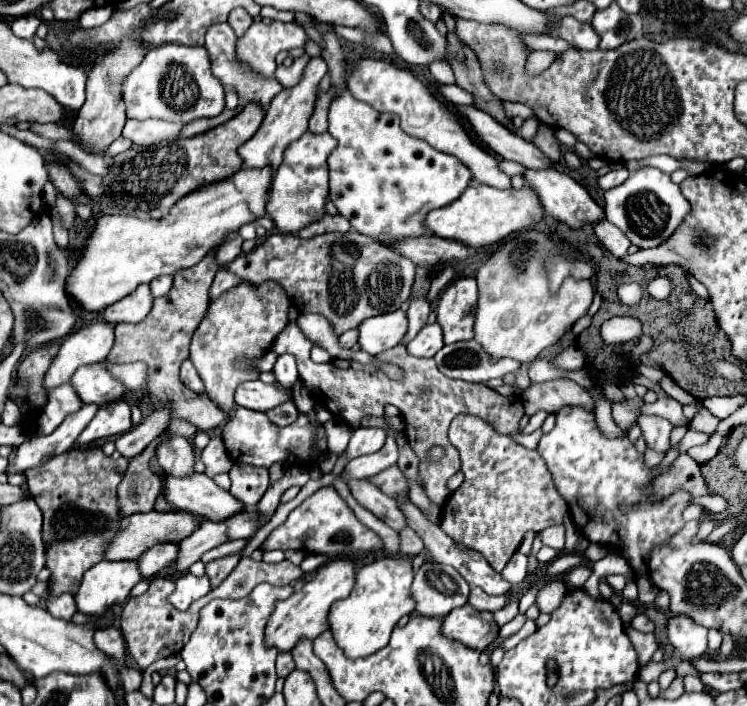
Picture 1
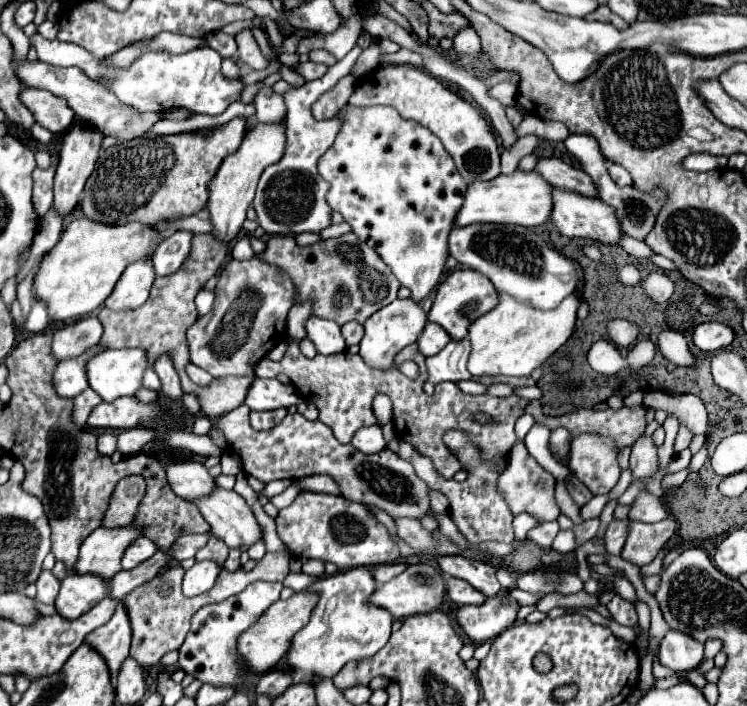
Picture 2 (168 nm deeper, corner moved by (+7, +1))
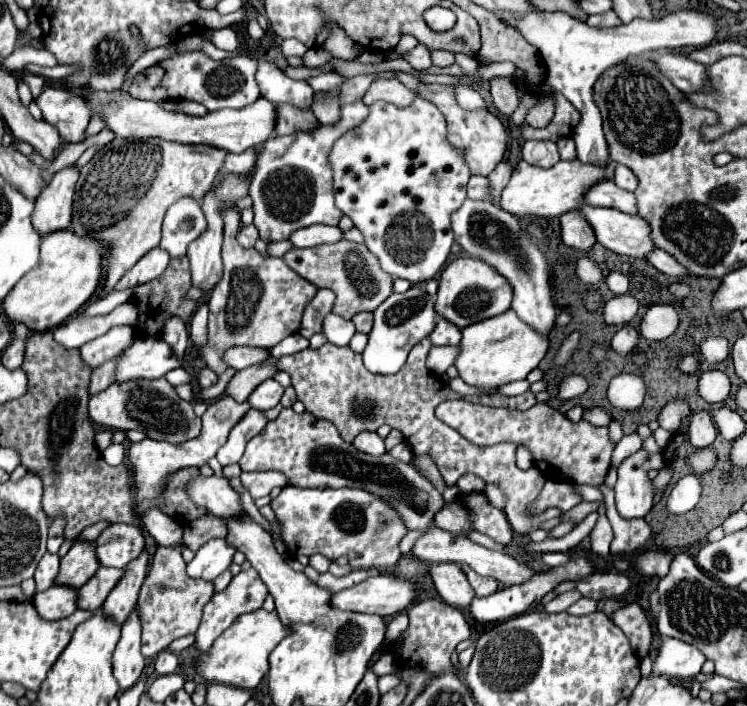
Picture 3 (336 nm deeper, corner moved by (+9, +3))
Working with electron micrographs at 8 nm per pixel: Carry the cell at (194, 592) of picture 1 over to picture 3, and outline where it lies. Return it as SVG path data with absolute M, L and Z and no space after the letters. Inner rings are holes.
M211 539L195 553L193 561L187 563L187 575L193 579L213 581L231 565L233 553L235 549L229 547L225 539Z

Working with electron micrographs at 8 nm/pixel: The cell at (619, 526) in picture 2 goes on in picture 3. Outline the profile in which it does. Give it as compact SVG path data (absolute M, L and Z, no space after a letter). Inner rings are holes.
M599 511L599 521L595 525L595 529L591 531L591 545L593 545L593 553L599 555L607 555L609 553L609 545L613 541L613 531L611 525L605 517L605 511Z

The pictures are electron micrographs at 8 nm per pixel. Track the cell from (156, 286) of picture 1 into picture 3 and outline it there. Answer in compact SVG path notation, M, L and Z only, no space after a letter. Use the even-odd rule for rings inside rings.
M181 199L169 207L163 221L163 239L159 243L161 249L169 253L169 257L185 257L187 245L197 239L207 227L205 215L201 211L201 203L195 199Z

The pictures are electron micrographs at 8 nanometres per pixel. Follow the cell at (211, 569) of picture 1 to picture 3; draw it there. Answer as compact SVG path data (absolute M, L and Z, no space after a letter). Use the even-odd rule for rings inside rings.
M205 515L193 523L189 523L185 527L185 547L189 547L193 553L197 553L201 549L201 545L205 545L211 539L217 537L225 537L227 535L227 527L219 517L211 517Z

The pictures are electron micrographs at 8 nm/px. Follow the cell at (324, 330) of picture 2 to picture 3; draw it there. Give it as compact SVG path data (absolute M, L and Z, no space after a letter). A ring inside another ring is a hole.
M329 313L323 321L323 331L321 331L329 343L333 345L349 345L351 337L355 335L355 325L343 317L337 317L335 313Z

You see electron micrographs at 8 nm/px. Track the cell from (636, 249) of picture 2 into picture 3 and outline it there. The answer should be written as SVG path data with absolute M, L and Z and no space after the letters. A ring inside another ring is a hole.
M653 249L653 253L647 253L645 259L647 259L655 269L659 269L661 273L671 275L671 277L681 277L681 275L687 275L687 273L689 273L681 263L677 263L677 261L675 261L669 253L665 253L663 249Z

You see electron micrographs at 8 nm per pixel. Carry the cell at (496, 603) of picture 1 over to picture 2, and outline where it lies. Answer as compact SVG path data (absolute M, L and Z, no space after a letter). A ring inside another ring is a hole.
M449 577L447 579L447 597L457 605L457 607L463 607L463 605L479 605L485 601L483 593L479 593L475 587L471 587L467 581L463 579L455 579L455 577Z

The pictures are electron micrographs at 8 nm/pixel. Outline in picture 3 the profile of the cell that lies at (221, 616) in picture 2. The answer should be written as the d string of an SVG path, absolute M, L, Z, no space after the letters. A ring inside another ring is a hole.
M249 569L249 571L241 571L239 575L233 577L233 581L229 583L227 589L219 591L203 609L203 619L201 619L201 625L195 633L195 643L193 643L193 649L197 653L207 653L211 649L211 643L219 637L221 631L225 631L239 615L243 613L251 613L251 611L257 611L261 609L265 597L267 597L267 589L261 581L261 577L257 577L257 571L255 569Z

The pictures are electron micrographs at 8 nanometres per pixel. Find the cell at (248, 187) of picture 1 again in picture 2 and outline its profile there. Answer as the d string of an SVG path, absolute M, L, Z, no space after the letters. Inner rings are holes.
M87 217L75 219L63 229L59 243L43 255L43 261L33 277L35 299L47 305L49 321L79 319L93 313L111 295L125 267L133 261L149 257L151 245L155 245L159 237L159 231L141 223L101 225Z

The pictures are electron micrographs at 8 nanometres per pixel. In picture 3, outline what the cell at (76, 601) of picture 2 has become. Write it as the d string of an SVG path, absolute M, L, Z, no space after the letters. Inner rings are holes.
M53 585L53 589L35 593L33 607L47 621L65 619L77 611L77 589L69 589L67 585Z

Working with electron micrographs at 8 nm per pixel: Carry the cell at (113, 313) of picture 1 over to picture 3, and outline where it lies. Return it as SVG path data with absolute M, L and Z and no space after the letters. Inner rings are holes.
M155 247L155 249L151 249L145 257L141 257L141 259L119 279L119 283L115 285L115 289L117 289L117 291L121 291L121 289L131 289L131 287L137 287L137 285L141 285L141 283L153 281L153 279L157 279L157 277L165 271L167 263L169 263L169 253L165 253L163 249Z

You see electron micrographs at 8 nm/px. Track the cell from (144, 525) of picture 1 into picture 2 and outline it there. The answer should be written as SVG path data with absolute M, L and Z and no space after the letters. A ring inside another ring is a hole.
M133 527L123 529L97 529L93 531L79 549L79 559L75 563L75 571L85 575L99 575L103 579L109 579L115 575L115 571L121 571L119 559L123 557L123 551L131 539L141 537L143 533Z

